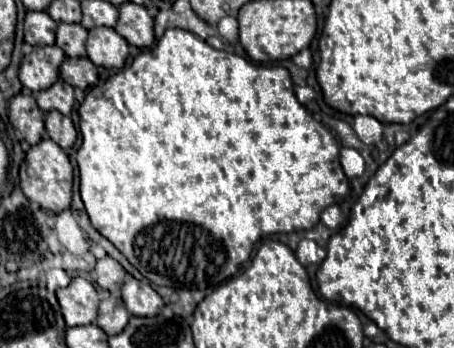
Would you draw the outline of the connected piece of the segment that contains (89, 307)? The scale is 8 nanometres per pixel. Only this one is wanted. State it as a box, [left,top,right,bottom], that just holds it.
[57,277,99,327]

